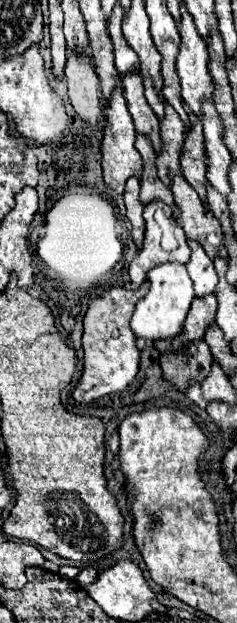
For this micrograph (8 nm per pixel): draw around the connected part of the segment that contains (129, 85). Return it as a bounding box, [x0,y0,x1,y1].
[123,73,161,151]

